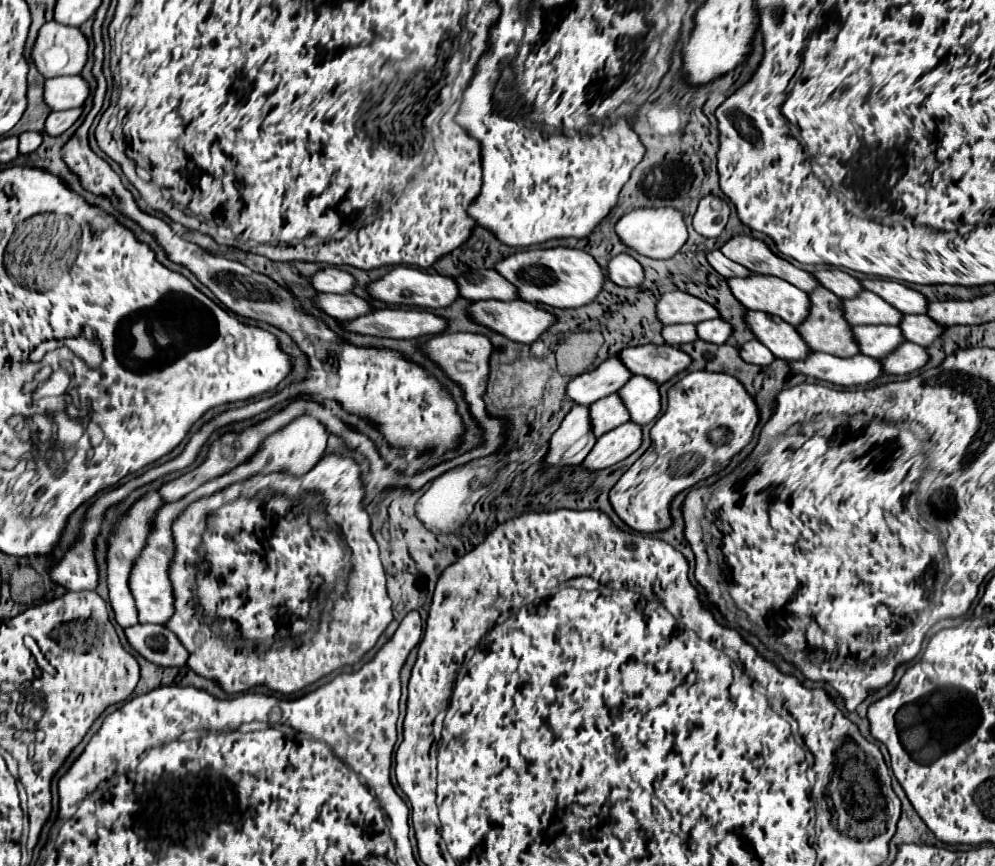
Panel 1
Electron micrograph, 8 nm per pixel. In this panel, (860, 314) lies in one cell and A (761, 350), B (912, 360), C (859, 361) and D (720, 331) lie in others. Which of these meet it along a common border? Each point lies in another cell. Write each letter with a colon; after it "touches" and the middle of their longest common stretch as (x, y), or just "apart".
A: apart
B: apart
C: apart
D: apart

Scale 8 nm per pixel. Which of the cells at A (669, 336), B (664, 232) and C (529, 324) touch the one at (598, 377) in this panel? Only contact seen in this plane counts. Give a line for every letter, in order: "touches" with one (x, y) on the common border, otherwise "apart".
A: apart
B: apart
C: apart

